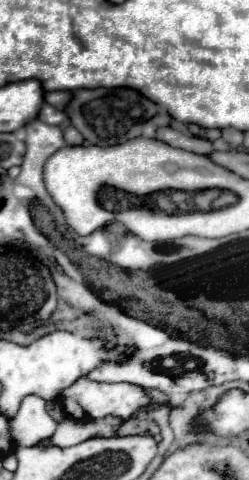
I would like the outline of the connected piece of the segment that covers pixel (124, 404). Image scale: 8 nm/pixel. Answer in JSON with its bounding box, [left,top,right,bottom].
[60,378,148,420]

